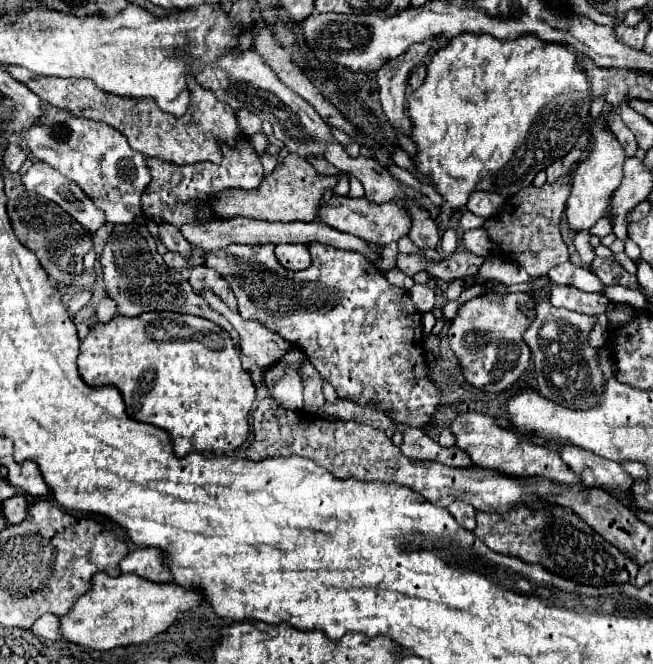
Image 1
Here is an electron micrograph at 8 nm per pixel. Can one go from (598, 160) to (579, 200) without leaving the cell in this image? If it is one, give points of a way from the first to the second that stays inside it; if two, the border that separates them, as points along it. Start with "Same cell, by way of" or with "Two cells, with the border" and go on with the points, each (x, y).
Same cell, by way of (590, 181)

